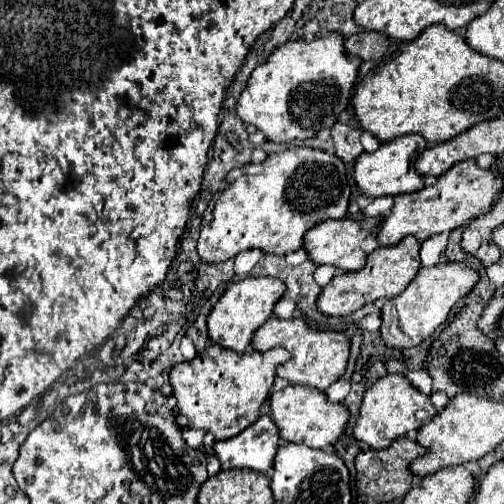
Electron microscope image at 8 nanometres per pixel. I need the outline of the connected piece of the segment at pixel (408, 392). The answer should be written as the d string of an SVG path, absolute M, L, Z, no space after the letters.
M385 375L365 391L353 433L357 441L367 443L371 449L383 449L407 431L427 425L433 417L435 409L427 395L419 393L403 375Z

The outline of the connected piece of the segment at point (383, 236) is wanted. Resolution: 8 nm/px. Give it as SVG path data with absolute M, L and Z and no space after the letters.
M461 161L445 171L433 185L425 185L421 191L395 197L395 205L387 217L383 217L377 241L383 247L399 243L405 235L413 235L417 241L425 241L431 235L453 231L475 217L479 217L491 203L493 197L503 191L503 179L489 169L477 167L473 161Z

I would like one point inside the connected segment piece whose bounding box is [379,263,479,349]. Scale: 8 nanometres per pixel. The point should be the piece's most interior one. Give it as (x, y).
(409, 318)

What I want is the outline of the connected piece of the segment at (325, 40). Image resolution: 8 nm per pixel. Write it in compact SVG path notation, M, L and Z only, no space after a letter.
M327 33L311 43L287 41L251 73L237 101L237 117L273 143L311 139L319 129L335 125L341 113L341 101L343 111L347 109L359 63L361 59L343 49L341 33Z

